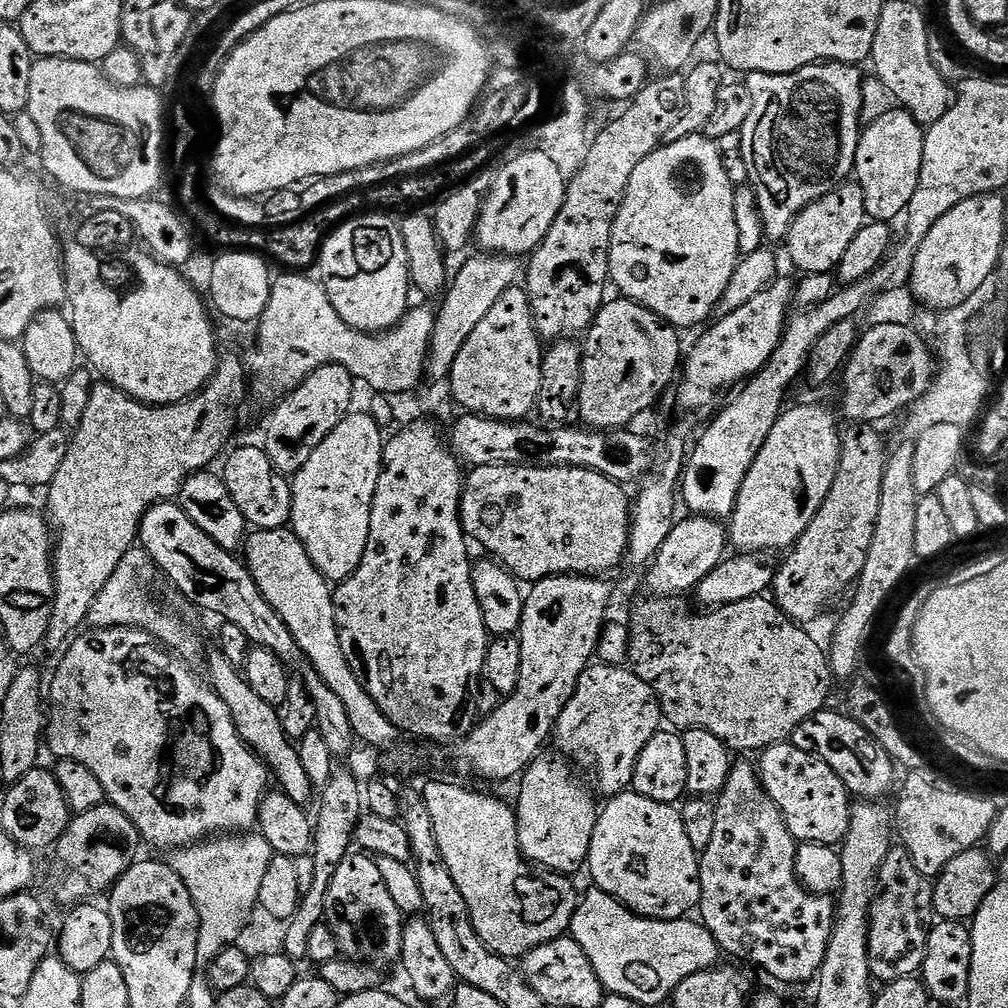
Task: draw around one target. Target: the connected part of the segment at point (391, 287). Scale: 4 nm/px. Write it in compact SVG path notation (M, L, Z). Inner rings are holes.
M360 214L344 221L338 228L332 229L324 241L318 257L319 279L330 298L330 306L338 310L338 318L359 332L387 332L396 327L396 323L408 313L408 259L406 246L402 242L400 225L388 214Z

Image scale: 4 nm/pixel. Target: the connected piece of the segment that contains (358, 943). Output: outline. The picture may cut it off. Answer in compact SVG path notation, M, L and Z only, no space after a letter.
M349 854L342 862L342 866L338 866L338 870L334 873L334 882L330 882L330 891L326 893L324 903L324 923L328 925L338 942L340 956L356 960L359 964L381 966L380 964L393 963L395 965L402 950L405 919L404 913L398 910L394 897L390 895L390 890L386 890L386 882L378 871L375 859L367 854Z

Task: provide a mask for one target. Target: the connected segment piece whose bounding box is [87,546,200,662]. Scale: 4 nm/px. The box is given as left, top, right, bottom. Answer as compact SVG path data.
M137 546L129 550L126 558L118 562L118 570L110 577L110 582L102 586L102 594L94 598L94 606L90 610L87 623L93 629L98 628L140 628L148 632L165 648L171 650L177 657L192 662L200 652L200 640L179 620L168 612L160 612L154 597L148 593L148 583L154 576L154 565L144 549Z

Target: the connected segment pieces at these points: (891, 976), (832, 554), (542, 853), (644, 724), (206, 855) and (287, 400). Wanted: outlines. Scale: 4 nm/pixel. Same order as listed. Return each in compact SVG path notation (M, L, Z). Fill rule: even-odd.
M893 847L880 871L880 889L868 913L868 961L877 981L901 980L923 969L926 942L934 923L932 885L933 881L910 862L904 848Z
M856 422L843 429L838 474L834 478L834 486L830 486L830 494L826 494L826 502L822 502L818 514L814 514L810 526L806 526L804 533L785 555L789 556L785 558L784 565L780 564L775 569L771 595L776 605L801 626L811 625L811 620L818 619L844 591L847 593L860 579L866 566L870 542L874 538L878 522L878 502L882 499L882 474L886 470L890 455L890 448L884 445L883 434L876 428L879 427L868 422Z
M541 754L519 777L520 793L514 803L516 829L525 861L541 864L544 867L541 869L552 874L573 874L587 865L598 804L592 801L583 782L572 773L571 766L567 764L569 761L560 759L551 760L547 754Z
M595 664L584 669L570 702L566 702L554 729L554 744L556 740L557 746L566 752L564 754L567 757L588 756L596 771L596 784L601 794L604 798L611 798L631 789L638 754L642 754L642 750L646 750L646 742L650 742L650 738L661 731L662 713L652 686L642 682L642 678L638 678L631 667L615 668L612 664Z
M224 834L171 853L171 868L186 882L186 890L190 890L190 898L198 910L197 965L207 966L222 950L235 945L260 903L258 890L262 890L262 878L273 855L272 847L259 834Z
M327 364L311 372L295 390L289 392L277 403L280 405L264 420L262 447L264 453L270 458L270 462L274 462L274 466L282 475L291 478L298 470L302 470L302 466L306 466L306 462L310 459L310 454L314 454L314 450L318 450L318 446L322 446L322 442L328 437L330 430L334 430L334 426L338 426L338 422L342 422L350 415L354 408L352 399L356 396L356 384L358 385L357 377L352 376L350 370L346 370L346 366Z

